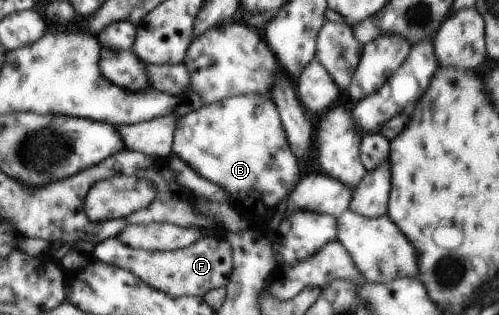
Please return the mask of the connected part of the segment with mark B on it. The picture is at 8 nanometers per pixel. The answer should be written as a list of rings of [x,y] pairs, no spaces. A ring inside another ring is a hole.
[[[250,94],[250,96],[234,96],[234,98],[228,98],[228,100],[222,100],[220,104],[216,102],[216,104],[209,104],[209,105],[202,105],[199,109],[196,109],[195,111],[191,111],[190,113],[183,113],[180,118],[177,118],[177,127],[174,133],[173,138],[173,146],[172,146],[172,154],[174,156],[178,157],[179,159],[182,159],[186,164],[189,164],[198,174],[201,174],[206,180],[209,180],[210,182],[213,182],[214,184],[220,185],[228,194],[230,197],[232,197],[232,202],[237,203],[237,201],[234,201],[233,198],[238,198],[240,194],[250,194],[250,192],[254,192],[254,190],[258,190],[260,194],[262,194],[262,198],[264,198],[264,204],[268,206],[268,208],[272,208],[272,204],[275,204],[275,202],[272,202],[272,198],[276,198],[276,202],[281,203],[285,199],[289,197],[290,194],[292,194],[294,187],[299,183],[299,180],[302,178],[303,174],[303,168],[302,166],[299,166],[299,160],[297,159],[297,156],[293,156],[292,149],[290,148],[290,145],[287,141],[287,136],[277,109],[277,106],[274,104],[273,100],[268,100],[268,98],[264,98],[264,96],[256,96],[256,94]]]

